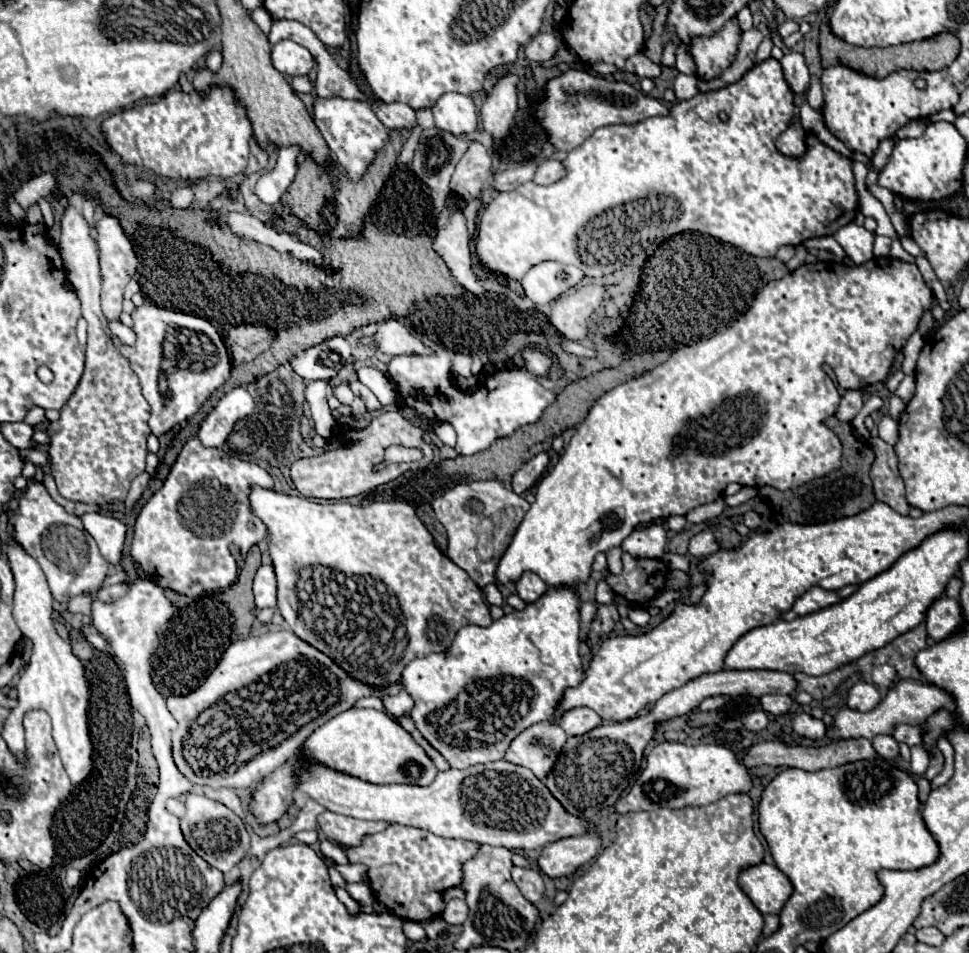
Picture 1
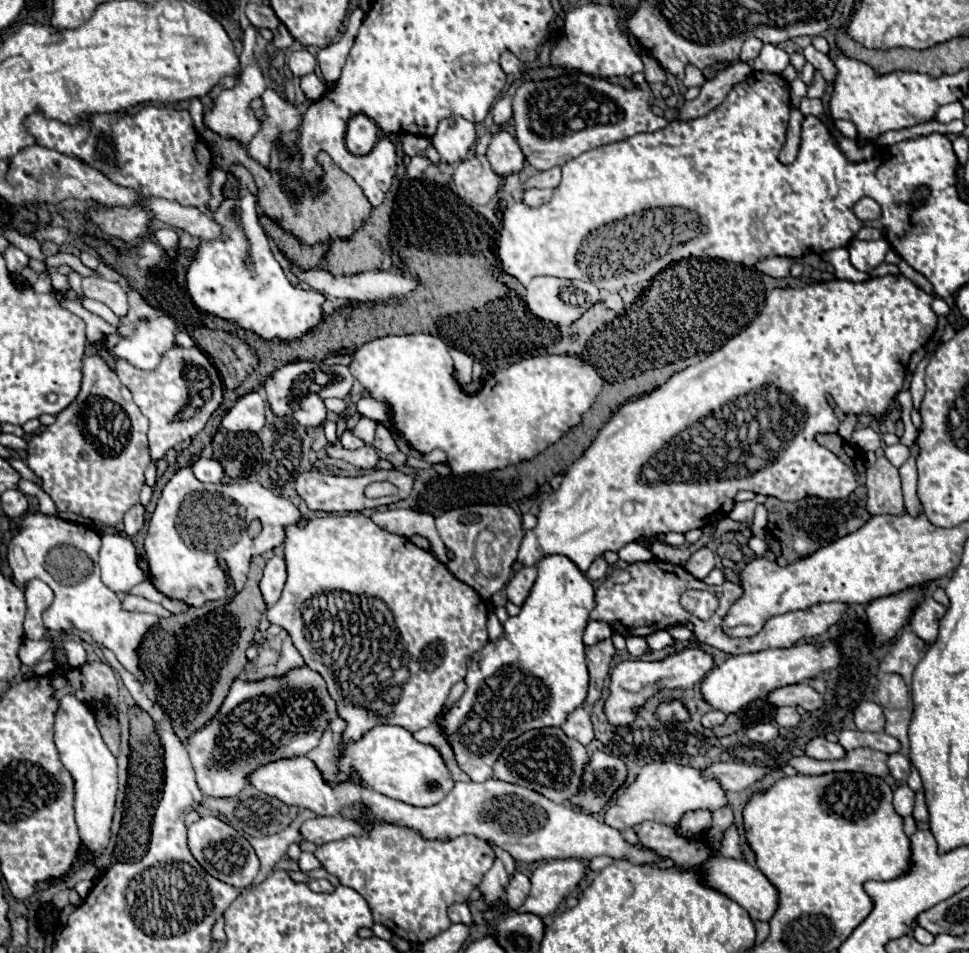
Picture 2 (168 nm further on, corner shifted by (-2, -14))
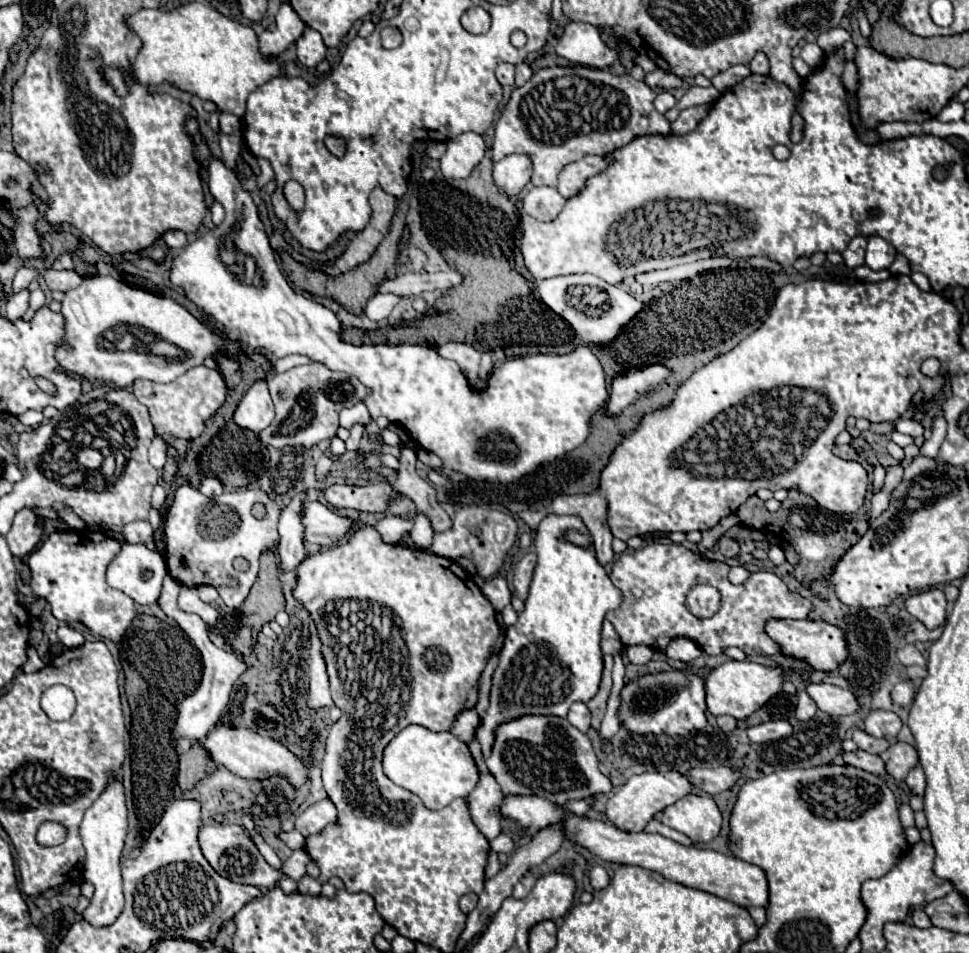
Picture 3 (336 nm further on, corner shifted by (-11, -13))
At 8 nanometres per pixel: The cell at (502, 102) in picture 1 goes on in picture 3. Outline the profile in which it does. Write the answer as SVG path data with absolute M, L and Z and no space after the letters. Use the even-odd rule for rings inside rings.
M506 155L494 163L494 183L506 195L518 195L532 177L532 161L528 155Z

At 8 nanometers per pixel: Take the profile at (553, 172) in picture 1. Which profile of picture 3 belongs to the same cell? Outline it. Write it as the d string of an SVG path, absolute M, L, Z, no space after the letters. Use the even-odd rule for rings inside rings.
M532 187L522 199L522 209L538 221L550 221L558 217L564 203L566 199L554 187Z

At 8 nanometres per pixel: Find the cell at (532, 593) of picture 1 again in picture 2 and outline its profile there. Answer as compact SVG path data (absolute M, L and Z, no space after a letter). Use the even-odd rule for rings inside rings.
M523 566L521 570L517 570L517 572L513 574L513 578L511 578L511 580L507 582L507 586L505 586L507 598L509 598L513 604L521 606L521 604L525 602L525 598L529 596L529 590L531 590L535 578L537 578L537 568L535 568L535 566Z

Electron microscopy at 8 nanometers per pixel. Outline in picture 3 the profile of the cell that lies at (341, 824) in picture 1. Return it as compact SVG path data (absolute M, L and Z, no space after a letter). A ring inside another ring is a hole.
M318 801L310 805L304 813L296 819L296 831L300 831L304 837L320 833L324 827L334 825L338 821L338 811L332 801Z

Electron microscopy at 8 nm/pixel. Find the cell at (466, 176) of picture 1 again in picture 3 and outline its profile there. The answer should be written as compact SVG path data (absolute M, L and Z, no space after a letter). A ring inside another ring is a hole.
M582 65L540 69L524 87L512 91L496 125L492 161L508 153L526 153L534 163L532 183L536 187L556 187L556 177L566 163L586 155L606 155L638 135L668 135L670 121L656 111L654 99L656 93L630 75L618 77L610 71ZM550 81L554 83L552 95Z

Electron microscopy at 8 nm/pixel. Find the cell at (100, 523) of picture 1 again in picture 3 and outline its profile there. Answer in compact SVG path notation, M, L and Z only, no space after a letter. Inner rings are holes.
M122 543L120 553L108 565L106 579L108 579L110 587L126 593L136 603L152 605L152 603L156 603L156 599L160 595L164 575L166 575L166 565L164 565L164 559L160 553L148 549L144 543Z

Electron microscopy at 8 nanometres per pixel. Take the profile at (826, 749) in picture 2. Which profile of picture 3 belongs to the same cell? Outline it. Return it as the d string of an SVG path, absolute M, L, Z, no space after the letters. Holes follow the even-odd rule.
M856 749L856 751L842 751L842 757L844 757L844 763L846 765L852 765L852 767L858 767L858 769L864 769L864 771L870 771L874 775L884 775L884 767L882 767L882 759L878 755L872 755L872 753L866 753L862 749Z

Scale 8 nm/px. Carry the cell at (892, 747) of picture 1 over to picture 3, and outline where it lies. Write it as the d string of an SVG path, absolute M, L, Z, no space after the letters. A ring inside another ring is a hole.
M916 765L916 767L910 769L910 773L908 773L908 777L906 777L906 785L910 787L912 793L916 793L916 795L924 795L926 781L924 781L924 771L922 771L920 765Z

